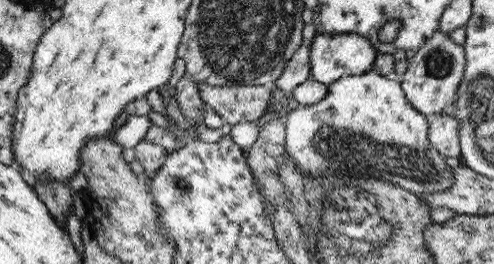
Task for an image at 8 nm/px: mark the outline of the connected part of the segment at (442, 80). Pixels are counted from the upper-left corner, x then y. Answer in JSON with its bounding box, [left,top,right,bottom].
[398,29,465,116]

